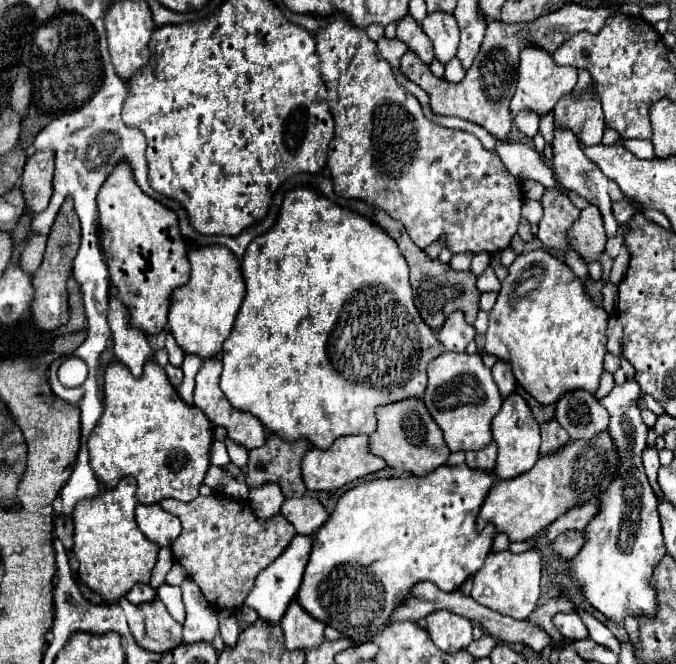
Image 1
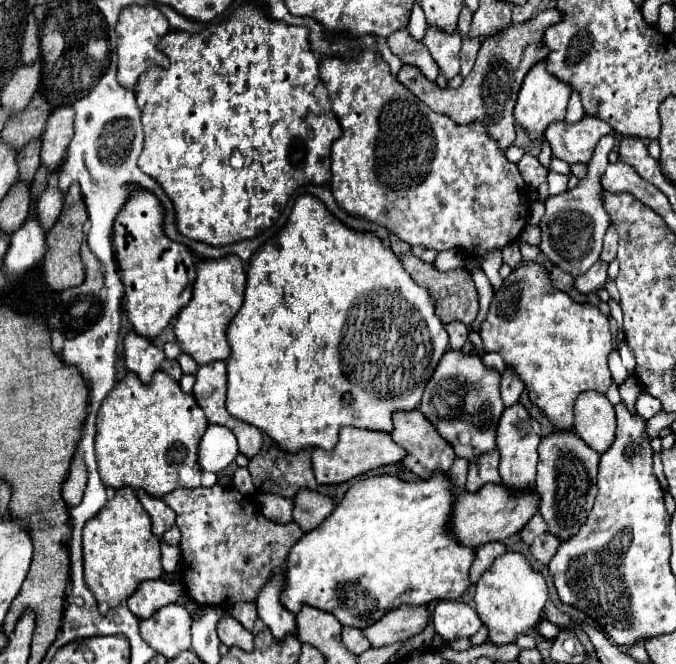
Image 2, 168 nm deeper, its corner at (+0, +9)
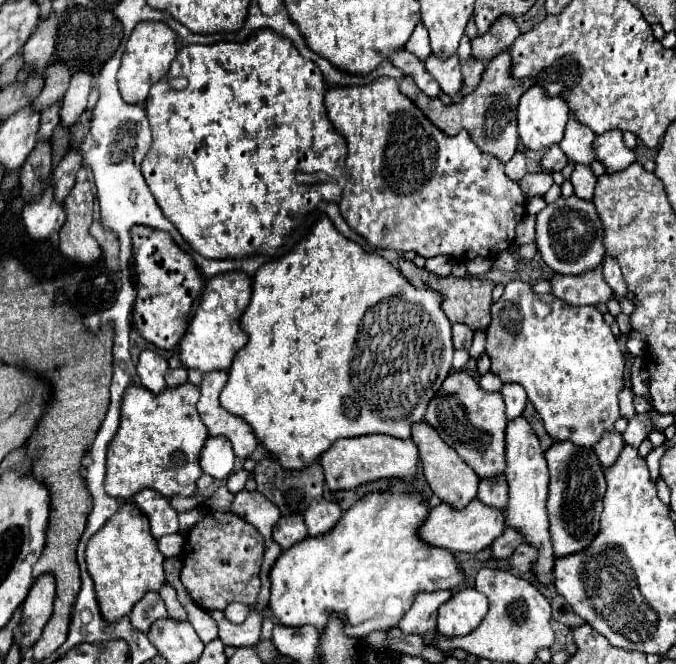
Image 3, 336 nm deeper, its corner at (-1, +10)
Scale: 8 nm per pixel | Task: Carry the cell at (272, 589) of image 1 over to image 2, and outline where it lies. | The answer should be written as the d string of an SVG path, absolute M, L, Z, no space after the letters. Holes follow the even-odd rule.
M277 573L273 575L271 583L267 583L259 591L259 599L257 599L259 617L263 619L263 623L269 627L271 635L277 641L283 641L283 637L287 635L295 635L295 615L281 605L279 601L281 589L283 589L283 575Z

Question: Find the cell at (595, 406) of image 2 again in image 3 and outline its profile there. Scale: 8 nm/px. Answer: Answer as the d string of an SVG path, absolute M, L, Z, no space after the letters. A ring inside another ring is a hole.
M612 430L612 432L604 432L604 436L596 442L594 446L594 452L600 460L600 464L606 468L608 464L616 462L616 456L620 456L620 448L624 446L624 440L622 440L622 434Z

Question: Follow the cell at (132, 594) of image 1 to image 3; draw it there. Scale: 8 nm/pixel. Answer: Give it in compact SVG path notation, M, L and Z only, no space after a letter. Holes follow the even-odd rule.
M148 592L140 602L134 604L134 608L130 612L130 622L136 630L148 632L150 624L164 616L168 616L168 612L166 612L162 596L158 592Z

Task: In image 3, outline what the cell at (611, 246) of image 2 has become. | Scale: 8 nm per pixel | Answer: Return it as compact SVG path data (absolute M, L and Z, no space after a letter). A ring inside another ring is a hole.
M606 256L602 260L602 270L604 270L604 280L614 290L614 294L624 296L628 290L626 290L626 284L624 284L624 278L622 278L622 272L620 272L620 266L618 266L616 258Z

